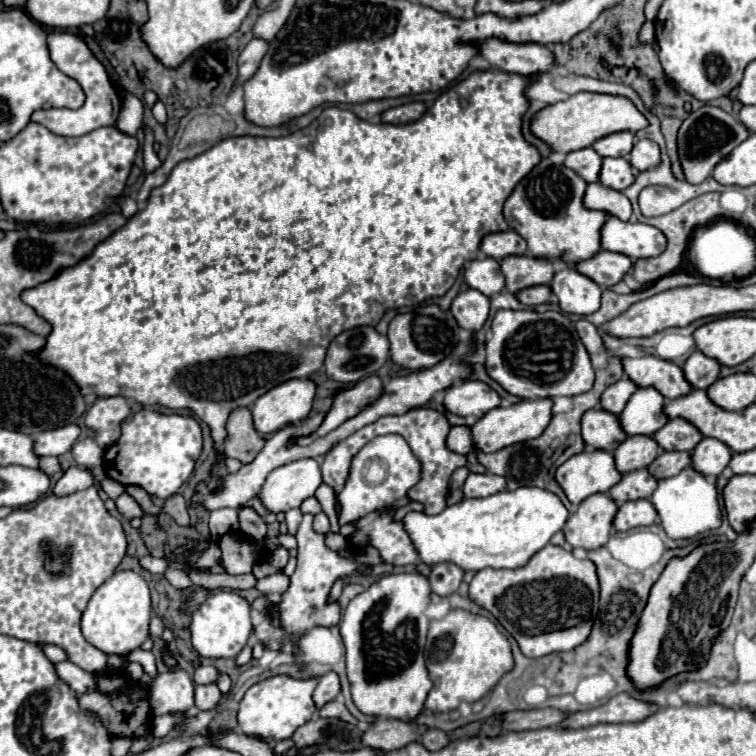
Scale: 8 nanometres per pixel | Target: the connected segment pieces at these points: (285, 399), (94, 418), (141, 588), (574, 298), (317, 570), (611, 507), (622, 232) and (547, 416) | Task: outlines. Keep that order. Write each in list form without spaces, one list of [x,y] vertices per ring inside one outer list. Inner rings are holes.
[[[292,379],[272,387],[252,405],[256,431],[266,435],[304,419],[312,409],[314,393],[316,383],[312,379]]]
[[[124,397],[98,399],[86,413],[86,425],[96,431],[100,447],[110,447],[120,437],[120,423],[130,415]]]
[[[116,571],[88,601],[88,607],[82,613],[82,633],[90,645],[106,655],[128,655],[148,639],[150,617],[152,603],[148,583],[134,571]]]
[[[564,267],[556,273],[556,277],[552,277],[550,289],[558,297],[564,313],[588,315],[600,307],[602,287],[572,267]]]
[[[304,515],[302,523],[298,527],[298,533],[296,533],[296,541],[298,541],[296,571],[290,575],[290,585],[284,593],[280,593],[278,603],[276,603],[276,599],[272,599],[272,603],[278,605],[278,625],[276,625],[276,617],[272,617],[268,613],[264,617],[264,621],[254,627],[256,637],[268,651],[278,651],[286,641],[290,641],[314,627],[334,627],[340,623],[340,617],[342,617],[340,603],[330,601],[330,589],[332,589],[336,577],[346,577],[350,573],[354,573],[356,569],[360,569],[362,565],[356,563],[354,559],[344,559],[336,551],[328,549],[324,539],[326,539],[326,535],[320,535],[312,529],[312,515]]]
[[[604,493],[584,499],[564,525],[566,541],[572,547],[582,547],[586,551],[606,545],[616,511],[618,505]]]
[[[610,217],[600,233],[606,251],[628,255],[634,261],[656,257],[666,247],[666,237],[660,229],[638,221],[620,221],[618,217]]]
[[[524,399],[524,401],[518,401],[510,407],[496,407],[496,409],[488,411],[484,417],[480,417],[474,425],[452,425],[450,433],[446,437],[446,445],[454,453],[470,455],[472,451],[494,453],[494,451],[500,451],[508,445],[534,439],[550,423],[550,419],[552,419],[550,407],[552,407],[552,399],[534,399],[534,401]]]

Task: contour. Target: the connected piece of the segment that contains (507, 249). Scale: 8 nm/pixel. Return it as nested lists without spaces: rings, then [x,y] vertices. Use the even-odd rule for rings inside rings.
[[[500,231],[500,233],[490,233],[482,239],[480,249],[492,257],[492,259],[504,259],[508,255],[524,255],[526,253],[526,241],[514,231]]]

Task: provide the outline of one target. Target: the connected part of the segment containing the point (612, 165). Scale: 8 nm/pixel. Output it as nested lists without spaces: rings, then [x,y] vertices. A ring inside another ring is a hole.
[[[604,157],[602,159],[602,169],[600,169],[600,183],[624,191],[630,183],[634,181],[634,169],[624,157]]]

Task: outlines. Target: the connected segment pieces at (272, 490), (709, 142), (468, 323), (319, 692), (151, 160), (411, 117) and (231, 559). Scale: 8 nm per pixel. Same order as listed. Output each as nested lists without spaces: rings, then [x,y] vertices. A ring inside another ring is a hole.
[[[300,459],[274,469],[266,477],[258,499],[270,513],[290,511],[294,507],[300,507],[306,497],[314,495],[320,483],[322,477],[318,463],[314,459]]]
[[[704,105],[698,111],[692,111],[678,129],[678,157],[688,183],[702,183],[712,169],[744,139],[748,137],[748,129],[730,113]]]
[[[466,289],[454,297],[450,311],[452,311],[452,315],[460,327],[474,333],[488,319],[490,299],[476,289]]]
[[[326,673],[324,677],[320,677],[316,689],[314,689],[314,705],[316,709],[322,709],[326,703],[334,701],[336,695],[340,693],[340,681],[336,673]]]
[[[144,127],[144,147],[142,147],[142,153],[144,153],[144,167],[146,171],[154,171],[158,165],[160,165],[160,159],[156,155],[156,151],[152,149],[152,143],[154,143],[154,135],[152,135],[152,129],[150,127]]]
[[[416,101],[416,103],[408,103],[408,105],[400,105],[394,109],[388,109],[386,113],[382,113],[382,121],[384,123],[408,123],[408,121],[416,121],[416,117],[420,117],[420,113],[424,113],[426,105]]]
[[[236,531],[222,535],[220,547],[222,547],[222,565],[232,575],[250,573],[252,565],[258,561],[258,555],[254,553],[254,543],[238,535]]]

